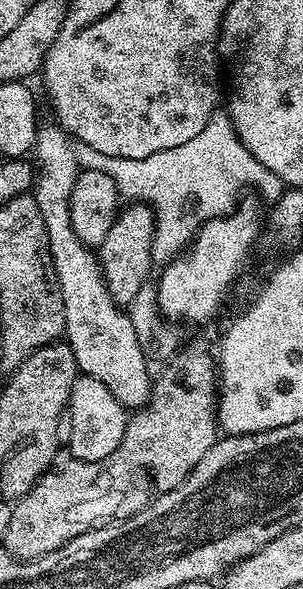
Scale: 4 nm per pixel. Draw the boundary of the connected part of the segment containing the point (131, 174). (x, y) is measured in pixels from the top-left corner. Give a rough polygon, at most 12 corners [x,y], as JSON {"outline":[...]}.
{"outline":[[215,113],[184,145],[139,159],[74,143],[123,200],[154,211],[152,257],[177,259],[249,187],[282,179]]}

